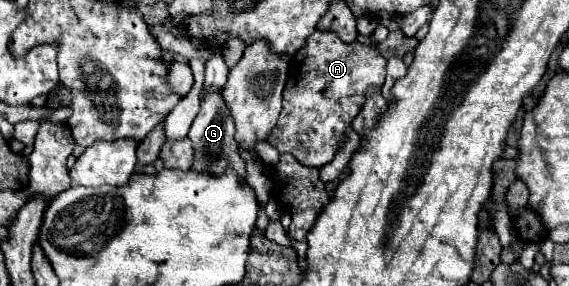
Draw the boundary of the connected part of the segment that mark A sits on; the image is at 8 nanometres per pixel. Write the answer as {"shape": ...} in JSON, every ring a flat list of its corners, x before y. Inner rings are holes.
{"shape":[[314,31,306,39,306,45,290,59,282,111,268,143,280,153,294,155,308,167,330,163,344,145,346,131,360,113,368,87,382,87,384,77,386,59,378,53,376,45,344,43,332,31]]}

